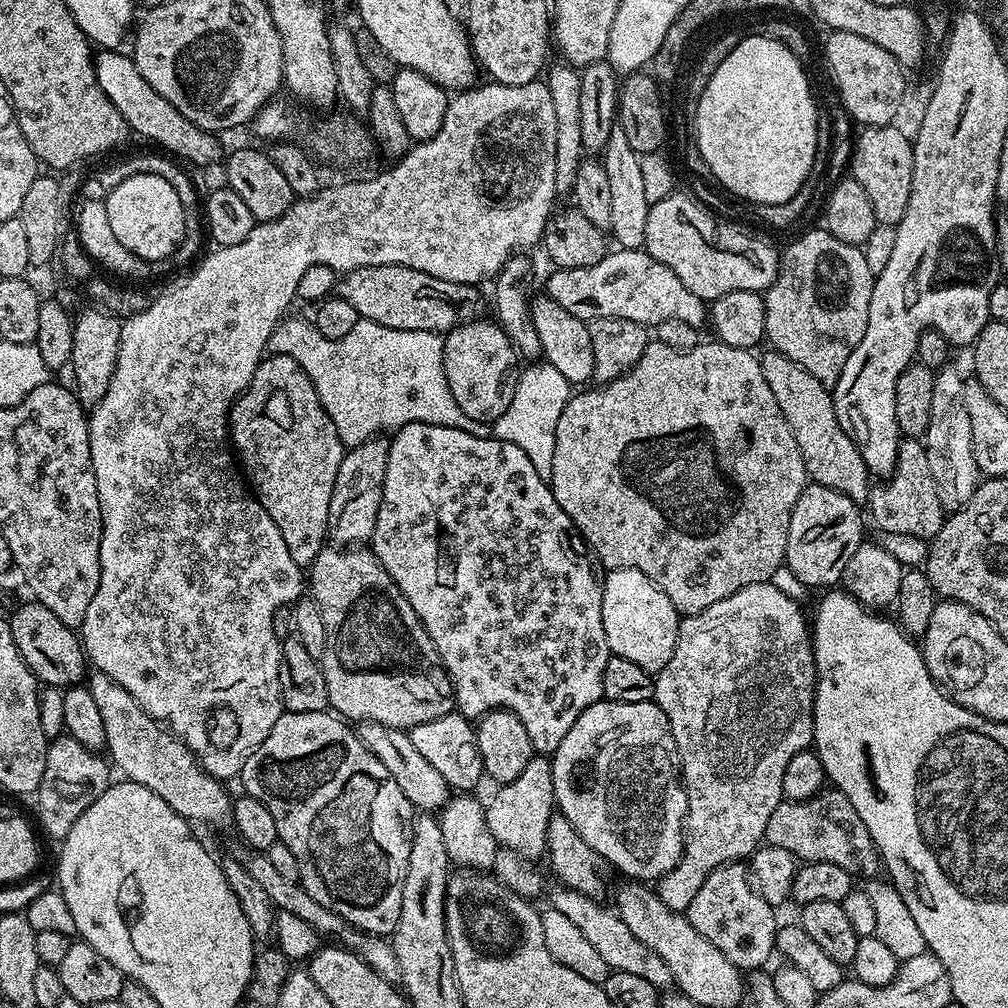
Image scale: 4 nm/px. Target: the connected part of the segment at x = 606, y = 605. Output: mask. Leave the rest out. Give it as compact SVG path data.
M614 568L603 577L602 630L606 630L606 642L611 655L626 658L642 670L658 673L670 662L674 646L678 642L680 621L674 602L642 570Z

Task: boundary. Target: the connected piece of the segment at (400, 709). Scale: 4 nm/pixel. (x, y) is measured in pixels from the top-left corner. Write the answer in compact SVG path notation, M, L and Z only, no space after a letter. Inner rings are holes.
M364 546L324 547L318 554L318 558L314 558L314 562L310 565L310 596L316 601L318 610L322 610L322 622L326 622L326 650L322 657L322 667L326 678L328 703L333 713L339 714L348 722L367 722L411 730L414 726L422 726L422 722L434 722L434 718L442 718L447 712L453 711L452 679L440 662L440 655L434 642L426 634L418 614L414 614L414 606L410 606L410 602L406 602L406 598L402 594L402 590L398 590L394 578L390 578L387 570L376 561L376 555L371 550Z

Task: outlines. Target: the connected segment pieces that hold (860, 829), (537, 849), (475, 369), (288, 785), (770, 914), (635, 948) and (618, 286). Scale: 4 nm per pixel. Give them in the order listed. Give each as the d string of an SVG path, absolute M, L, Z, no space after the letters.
M822 790L809 800L781 800L778 810L770 814L770 822L766 822L764 838L782 850L790 850L797 861L809 864L834 862L834 866L842 866L842 870L856 878L875 877L879 873L876 871L882 868L876 844L862 818L858 818L858 810L854 810L846 797L835 790Z
M533 755L531 762L518 774L514 782L503 785L499 789L500 800L504 803L504 812L508 816L528 816L528 828L511 828L506 821L500 820L491 825L492 833L503 847L520 853L525 858L543 857L548 846L548 820L554 815L556 795L554 794L554 778L552 762L547 755Z
M481 318L457 324L444 336L444 362L450 393L464 414L491 425L510 406L518 381L518 353L500 325Z
M328 710L310 714L283 711L278 722L274 722L274 730L270 730L267 738L252 751L250 758L246 758L239 777L244 783L245 793L258 798L270 810L270 814L274 814L274 822L278 825L280 835L279 843L290 846L294 859L298 862L298 883L306 890L306 894L310 894L314 902L322 902L326 910L334 910L334 914L346 918L346 922L360 931L370 932L374 936L391 937L392 931L398 926L398 914L402 914L402 882L406 882L406 862L410 862L414 809L406 794L402 794L398 782L390 778L390 770L386 770L380 759L360 741L357 729Z
M743 863L723 864L702 882L686 911L690 926L706 938L706 942L718 946L730 963L741 970L763 969L776 947L777 909L767 904L756 891L750 872Z
M556 886L556 889L550 892L547 893L547 903L550 907L559 910L565 918L570 918L570 922L574 922L574 926L578 926L578 930L582 930L582 934L592 943L594 950L606 961L606 966L611 971L646 978L654 987L661 990L667 989L673 983L670 966L666 966L666 962L662 962L662 958L658 958L658 954L654 954L654 950L646 946L646 942L634 938L626 922L622 922L622 918L611 907L603 908L597 899L584 896L572 888Z
M621 248L609 251L594 266L578 266L577 268L556 268L553 276L548 280L546 295L562 310L570 310L574 318L582 321L597 320L598 318L626 318L630 322L638 322L645 326L655 326L663 320L686 322L686 326L703 329L706 324L706 304L698 298L698 294L690 294L686 286L682 286L682 278L670 270L662 262L658 262L649 252L639 248Z

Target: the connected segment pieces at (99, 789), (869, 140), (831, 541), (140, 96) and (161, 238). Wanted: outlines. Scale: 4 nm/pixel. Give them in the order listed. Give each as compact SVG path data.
M61 734L49 743L46 754L46 770L42 770L42 782L37 786L36 816L40 824L56 839L63 841L66 834L70 834L70 826L82 818L86 806L98 802L102 794L108 789L110 764L99 751L87 748L80 740L72 736Z
M868 126L856 140L856 149L852 152L852 176L855 187L866 190L866 198L870 198L870 206L874 206L877 224L899 224L902 214L906 214L906 202L910 202L910 178L914 166L912 140L896 126Z
M808 483L790 514L790 534L786 538L784 564L792 576L808 588L828 590L844 579L846 562L860 544L865 543L861 505L855 500L830 490L830 486Z
M100 50L95 53L96 81L122 118L128 123L129 129L148 140L153 140L160 148L189 160L192 164L212 164L220 156L220 144L211 132L203 132L194 122L190 122L142 74L138 74L138 66L131 55L124 50Z
M158 172L136 173L126 178L103 197L103 202L116 238L138 258L151 262L167 261L184 242L186 211L174 186Z

